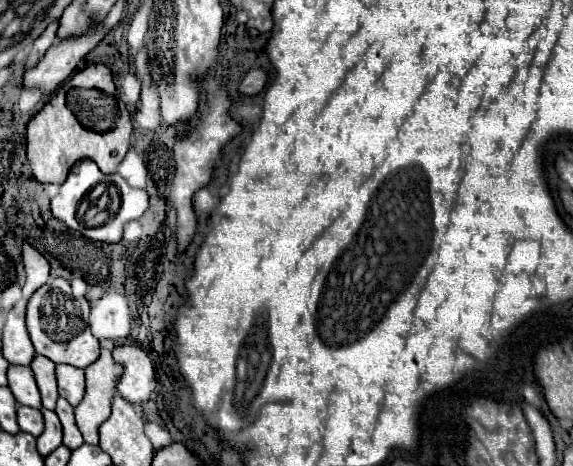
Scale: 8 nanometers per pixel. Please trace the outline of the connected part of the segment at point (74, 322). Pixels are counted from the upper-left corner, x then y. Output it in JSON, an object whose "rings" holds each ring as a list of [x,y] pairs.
{"rings":[[[62,277],[50,279],[40,289],[36,289],[26,307],[26,327],[36,353],[48,357],[54,363],[68,363],[80,369],[86,369],[90,363],[94,363],[100,355],[100,343],[90,333],[88,313],[90,305],[86,297],[72,297],[70,283]]]}

